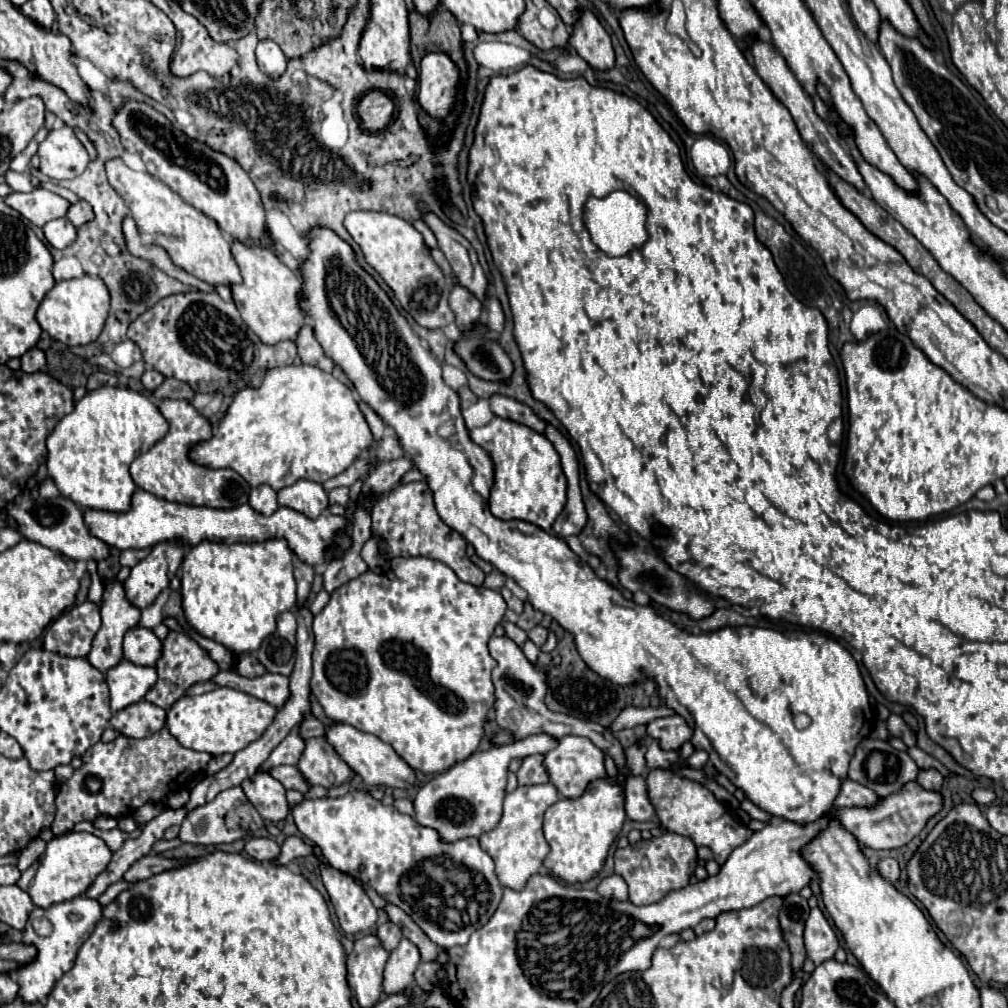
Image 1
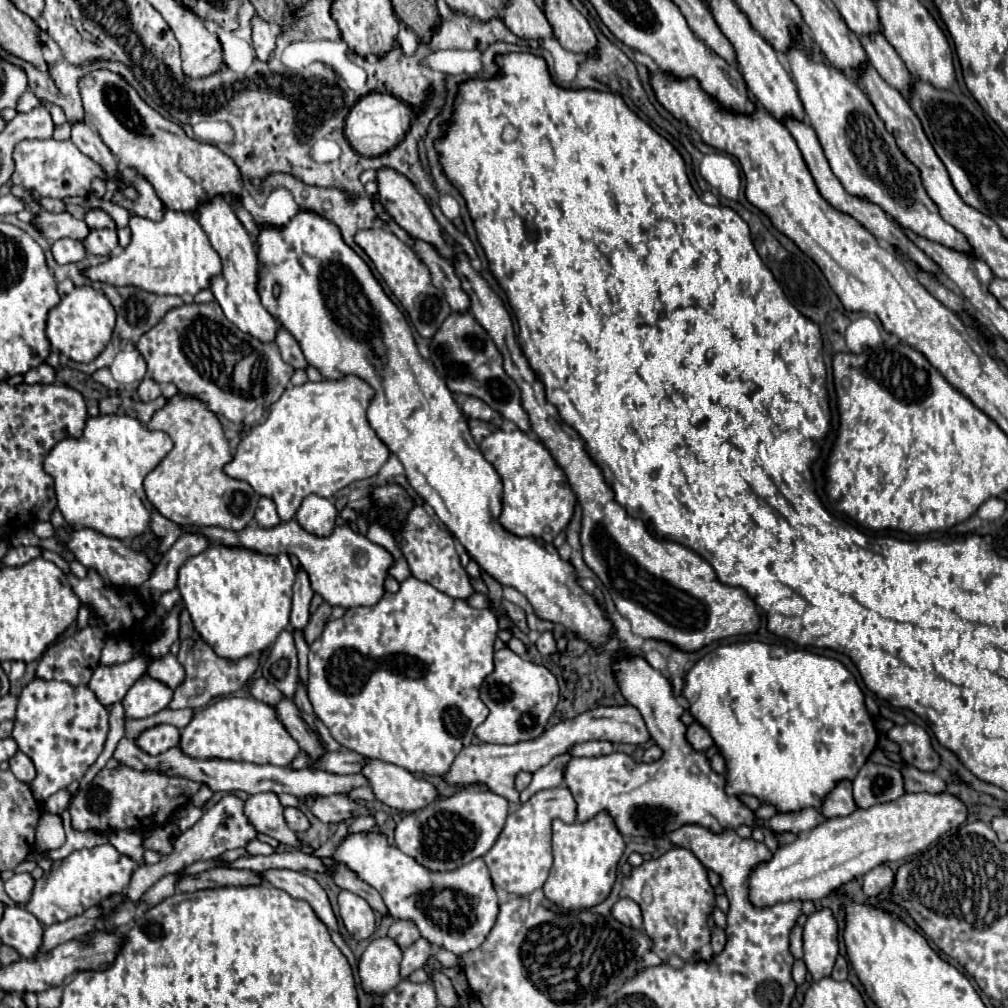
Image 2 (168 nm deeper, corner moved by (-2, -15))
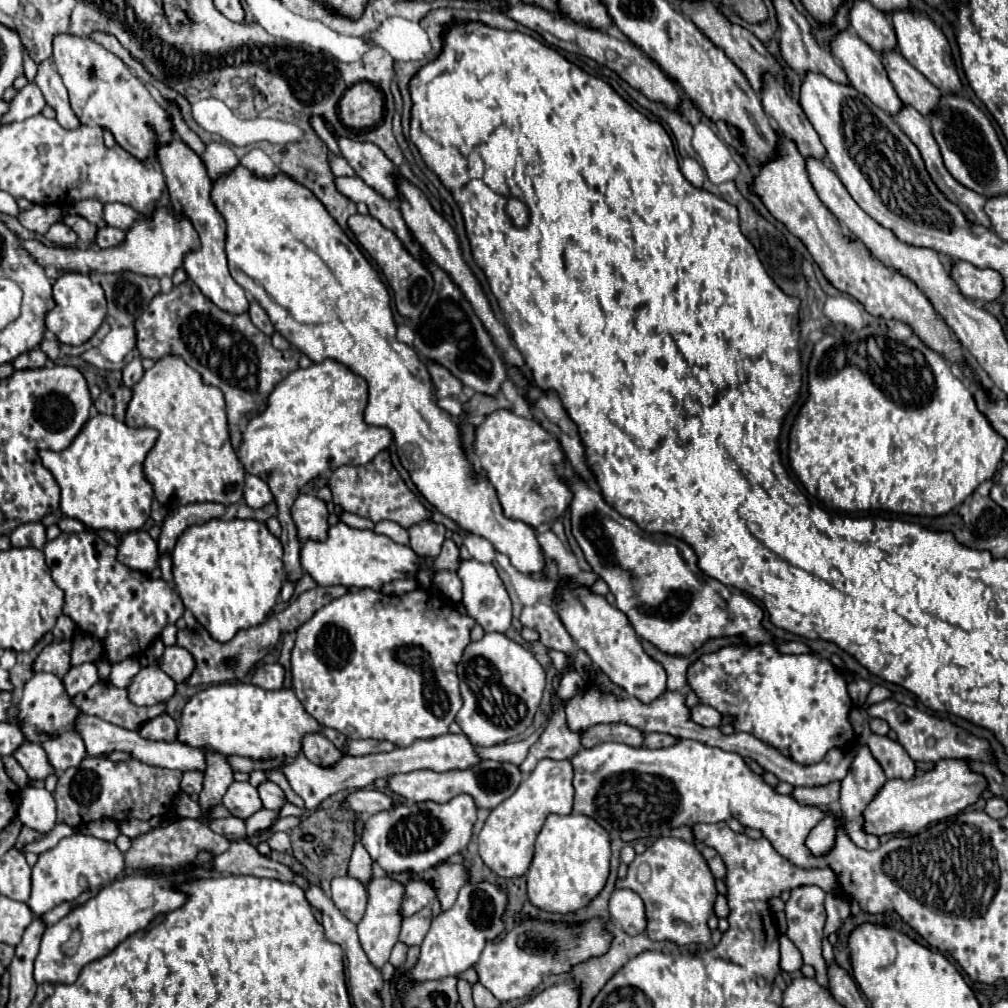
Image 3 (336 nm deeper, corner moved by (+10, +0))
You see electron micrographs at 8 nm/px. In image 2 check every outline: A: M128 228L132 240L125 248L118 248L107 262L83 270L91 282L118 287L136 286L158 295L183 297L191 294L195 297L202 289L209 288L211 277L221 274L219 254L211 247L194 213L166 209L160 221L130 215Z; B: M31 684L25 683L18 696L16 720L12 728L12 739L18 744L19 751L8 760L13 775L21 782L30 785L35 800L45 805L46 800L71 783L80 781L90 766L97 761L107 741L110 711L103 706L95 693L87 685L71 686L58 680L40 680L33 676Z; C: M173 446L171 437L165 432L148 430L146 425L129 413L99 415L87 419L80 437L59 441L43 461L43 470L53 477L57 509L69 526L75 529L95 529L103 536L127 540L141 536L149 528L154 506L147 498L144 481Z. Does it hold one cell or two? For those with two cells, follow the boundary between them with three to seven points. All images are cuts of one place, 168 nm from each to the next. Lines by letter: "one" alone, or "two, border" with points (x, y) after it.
A: one
B: two, border (19, 751), (22, 751), (34, 764), (36, 775), (30, 782), (30, 785)
C: one

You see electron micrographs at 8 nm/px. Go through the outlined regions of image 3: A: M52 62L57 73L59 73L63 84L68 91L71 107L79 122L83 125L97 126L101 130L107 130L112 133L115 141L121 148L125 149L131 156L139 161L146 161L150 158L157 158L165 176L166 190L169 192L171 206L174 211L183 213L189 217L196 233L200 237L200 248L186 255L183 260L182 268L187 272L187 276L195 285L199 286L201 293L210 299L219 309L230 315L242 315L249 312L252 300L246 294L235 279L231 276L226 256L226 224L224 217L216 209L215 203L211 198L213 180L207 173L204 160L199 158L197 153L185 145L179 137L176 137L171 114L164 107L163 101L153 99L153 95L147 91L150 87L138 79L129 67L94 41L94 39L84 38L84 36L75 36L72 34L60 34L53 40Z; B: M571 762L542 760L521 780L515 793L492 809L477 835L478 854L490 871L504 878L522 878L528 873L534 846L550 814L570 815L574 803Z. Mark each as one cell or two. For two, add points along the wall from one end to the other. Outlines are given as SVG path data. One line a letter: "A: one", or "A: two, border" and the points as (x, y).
A: two, border (175, 135), (170, 142), (162, 145), (156, 151), (156, 157)
B: one

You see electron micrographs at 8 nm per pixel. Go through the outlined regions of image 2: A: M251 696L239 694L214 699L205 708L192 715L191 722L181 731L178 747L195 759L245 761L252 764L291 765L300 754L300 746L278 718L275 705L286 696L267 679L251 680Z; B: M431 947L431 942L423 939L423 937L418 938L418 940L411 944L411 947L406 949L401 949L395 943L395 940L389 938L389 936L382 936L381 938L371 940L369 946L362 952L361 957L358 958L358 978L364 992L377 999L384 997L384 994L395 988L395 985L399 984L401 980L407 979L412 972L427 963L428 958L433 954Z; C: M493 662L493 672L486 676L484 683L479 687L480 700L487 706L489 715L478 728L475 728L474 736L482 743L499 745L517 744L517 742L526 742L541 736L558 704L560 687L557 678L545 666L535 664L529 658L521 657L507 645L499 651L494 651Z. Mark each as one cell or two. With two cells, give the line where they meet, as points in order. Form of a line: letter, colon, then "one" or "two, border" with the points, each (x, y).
A: two, border (251, 696), (263, 701), (274, 706)
B: two, border (404, 949), (399, 965), (399, 973), (404, 978)
C: one

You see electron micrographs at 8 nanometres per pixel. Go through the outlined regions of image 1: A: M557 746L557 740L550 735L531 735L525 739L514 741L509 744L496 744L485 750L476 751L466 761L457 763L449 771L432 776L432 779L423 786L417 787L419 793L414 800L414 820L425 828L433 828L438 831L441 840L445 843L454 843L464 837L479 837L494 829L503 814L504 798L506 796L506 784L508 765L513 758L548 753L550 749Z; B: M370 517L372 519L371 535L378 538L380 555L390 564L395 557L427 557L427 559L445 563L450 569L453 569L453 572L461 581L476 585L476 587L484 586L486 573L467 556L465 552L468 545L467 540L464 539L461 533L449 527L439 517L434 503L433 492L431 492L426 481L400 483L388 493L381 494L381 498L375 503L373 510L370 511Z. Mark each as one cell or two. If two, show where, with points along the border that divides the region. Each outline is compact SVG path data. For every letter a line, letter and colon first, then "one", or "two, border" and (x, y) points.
A: one
B: one

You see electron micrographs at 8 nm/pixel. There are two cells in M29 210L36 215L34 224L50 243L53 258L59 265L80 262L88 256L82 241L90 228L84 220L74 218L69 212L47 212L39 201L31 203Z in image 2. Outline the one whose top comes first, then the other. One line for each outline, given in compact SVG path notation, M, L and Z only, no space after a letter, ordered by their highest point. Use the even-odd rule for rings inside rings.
M39 201L31 203L29 210L36 215L34 224L48 243L56 242L60 238L84 241L84 237L90 233L86 222L74 218L69 212L61 212L61 214L47 212Z
M60 238L50 243L50 248L53 258L59 265L80 262L88 256L82 241L72 240L72 238Z

